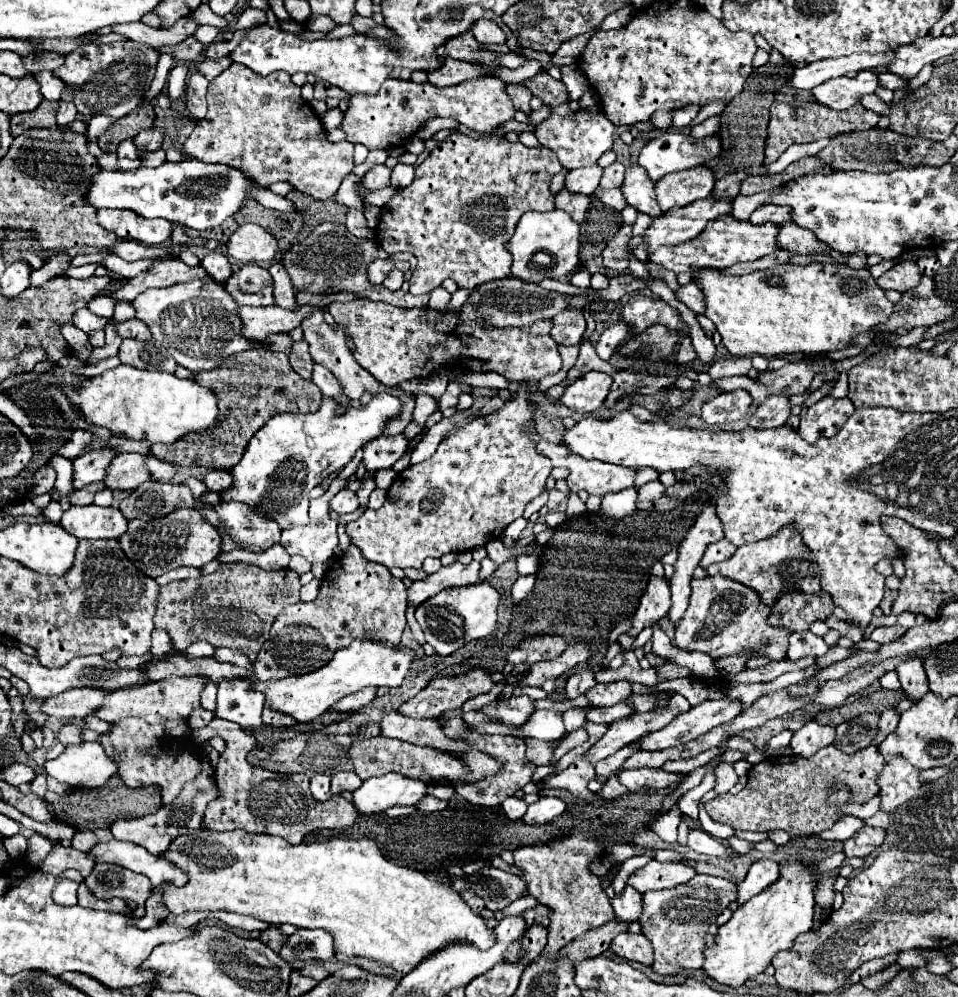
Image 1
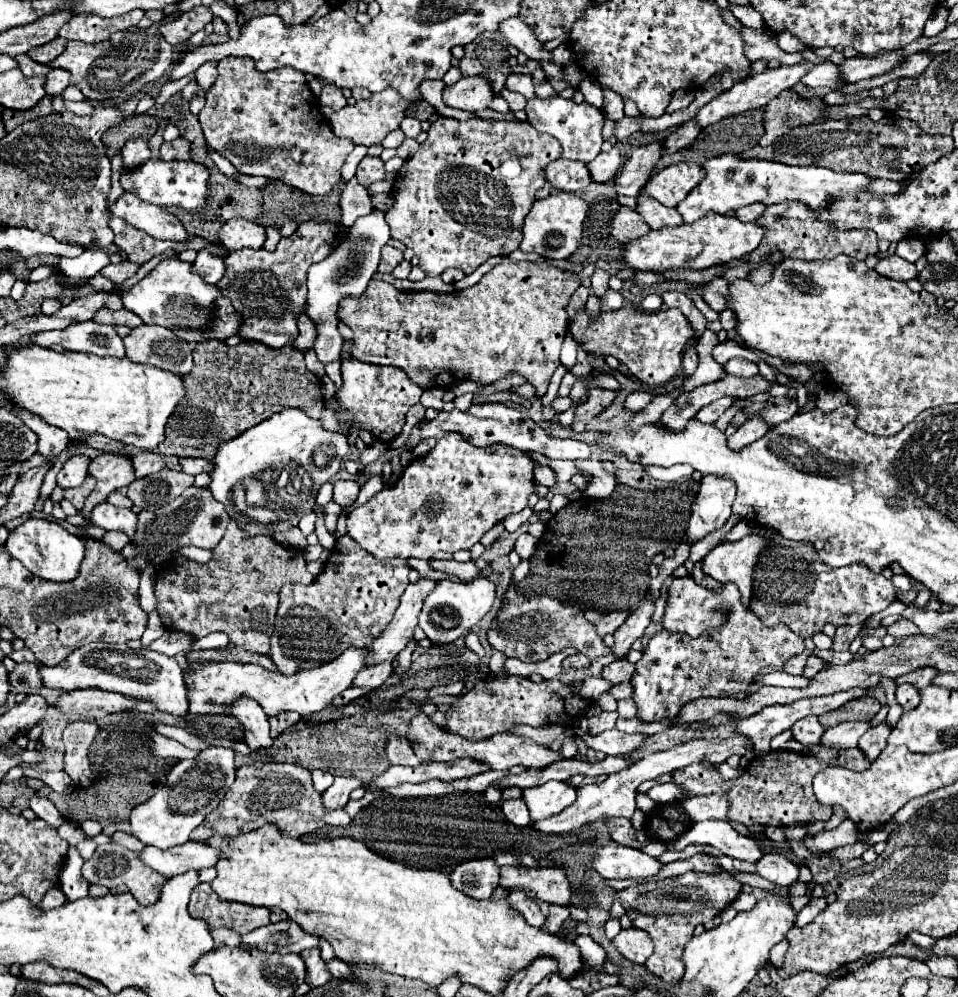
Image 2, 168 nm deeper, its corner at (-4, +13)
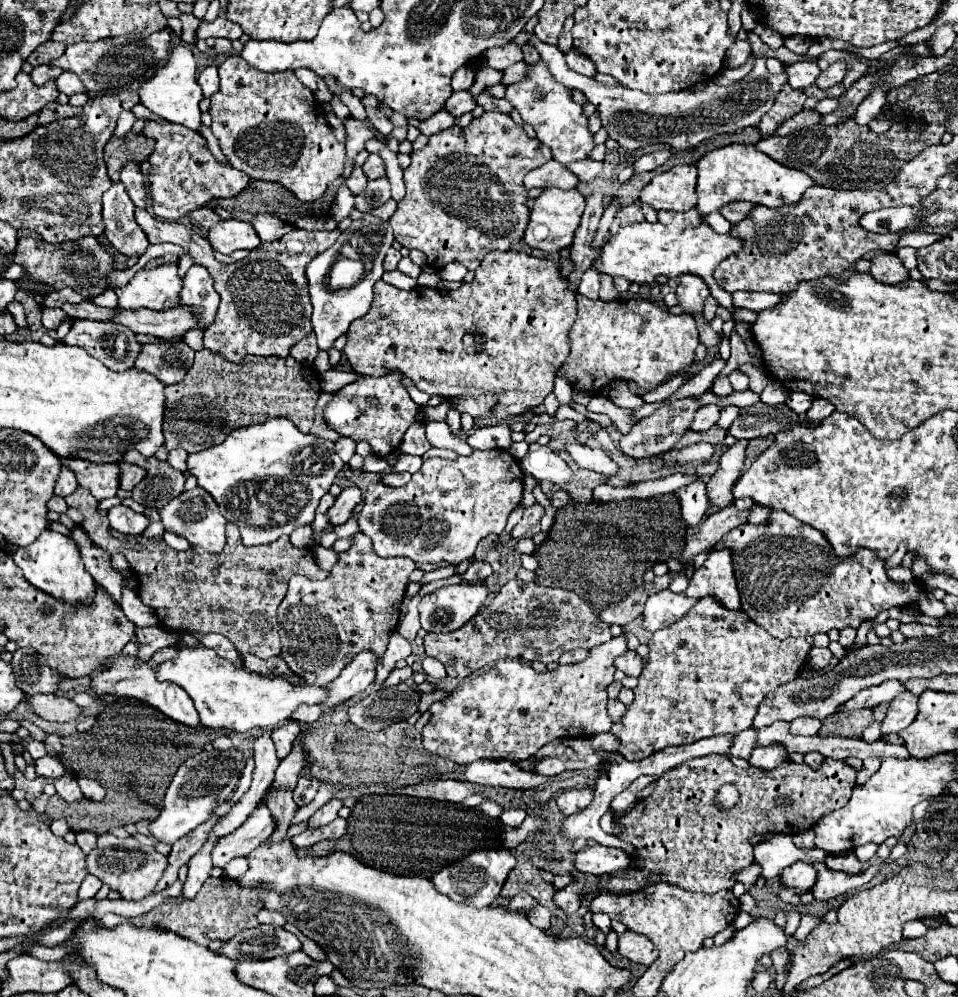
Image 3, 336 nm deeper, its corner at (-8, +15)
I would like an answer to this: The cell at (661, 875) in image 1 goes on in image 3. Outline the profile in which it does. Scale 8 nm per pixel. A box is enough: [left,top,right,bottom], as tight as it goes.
[575,840,631,876]

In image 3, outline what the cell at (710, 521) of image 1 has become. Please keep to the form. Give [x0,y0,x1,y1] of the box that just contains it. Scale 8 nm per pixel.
[707,440,749,510]

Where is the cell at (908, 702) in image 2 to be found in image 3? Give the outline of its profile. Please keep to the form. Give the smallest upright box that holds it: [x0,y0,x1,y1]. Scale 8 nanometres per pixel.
[881,690,919,734]

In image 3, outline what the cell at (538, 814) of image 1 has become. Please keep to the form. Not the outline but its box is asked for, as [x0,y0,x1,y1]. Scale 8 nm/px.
[557,788,593,816]

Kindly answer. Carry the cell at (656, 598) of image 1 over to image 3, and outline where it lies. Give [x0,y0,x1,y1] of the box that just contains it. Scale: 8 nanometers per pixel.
[423,634,627,764]

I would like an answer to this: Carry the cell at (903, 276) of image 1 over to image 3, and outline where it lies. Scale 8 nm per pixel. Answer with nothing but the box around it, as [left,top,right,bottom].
[871,252,909,284]

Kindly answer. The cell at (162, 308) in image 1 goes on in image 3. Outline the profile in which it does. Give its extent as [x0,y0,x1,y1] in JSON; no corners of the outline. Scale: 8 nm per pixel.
[117,264,183,310]

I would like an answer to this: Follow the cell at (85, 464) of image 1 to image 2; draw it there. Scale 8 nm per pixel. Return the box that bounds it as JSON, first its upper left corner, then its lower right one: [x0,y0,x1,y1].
[57,456,89,490]

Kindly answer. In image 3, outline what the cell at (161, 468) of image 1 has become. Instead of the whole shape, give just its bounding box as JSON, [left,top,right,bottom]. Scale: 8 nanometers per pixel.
[121,462,145,490]

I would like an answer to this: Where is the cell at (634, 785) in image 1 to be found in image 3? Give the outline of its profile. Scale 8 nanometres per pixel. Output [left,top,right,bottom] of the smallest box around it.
[553,756,857,914]

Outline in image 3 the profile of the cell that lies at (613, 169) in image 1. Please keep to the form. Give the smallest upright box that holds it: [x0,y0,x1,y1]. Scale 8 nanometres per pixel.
[569,158,605,182]

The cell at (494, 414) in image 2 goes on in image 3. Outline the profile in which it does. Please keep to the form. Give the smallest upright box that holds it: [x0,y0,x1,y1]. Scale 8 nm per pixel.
[467,422,513,450]

